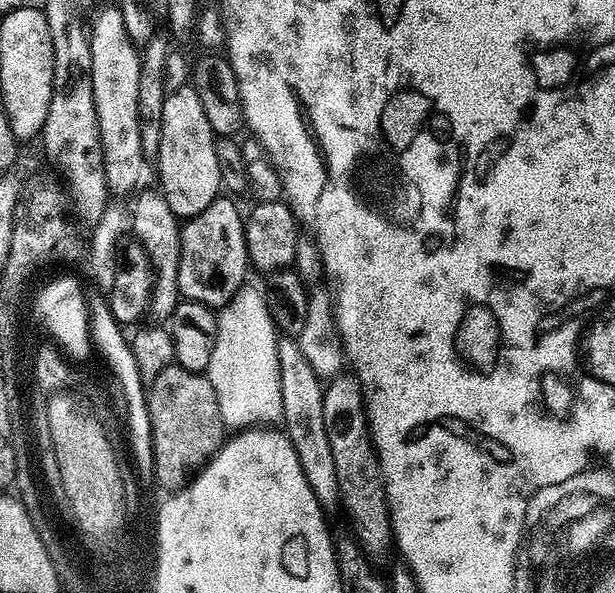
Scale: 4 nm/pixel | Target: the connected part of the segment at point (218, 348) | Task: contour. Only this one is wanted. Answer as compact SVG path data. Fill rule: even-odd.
M252 282L242 284L239 291L217 312L215 350L211 350L207 375L211 386L215 386L219 414L226 429L240 429L241 416L249 416L252 412L257 415L258 425L277 426L282 423L278 339L279 333L267 310L264 291L258 285L256 288Z

